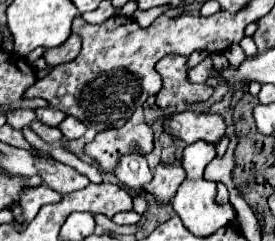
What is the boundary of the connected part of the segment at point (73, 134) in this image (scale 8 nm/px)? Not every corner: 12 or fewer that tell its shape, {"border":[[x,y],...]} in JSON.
{"border":[[67,118],[59,124],[67,140],[81,138],[87,132],[81,120]]}

